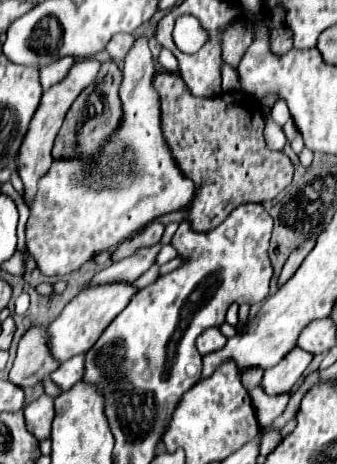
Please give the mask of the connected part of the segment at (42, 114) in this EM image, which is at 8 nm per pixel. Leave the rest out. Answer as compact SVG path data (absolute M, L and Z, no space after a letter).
M87 58L87 60L77 60L73 64L73 68L69 70L67 78L63 78L59 84L51 86L43 98L41 98L41 104L39 104L39 110L35 112L33 120L31 120L31 126L29 126L29 132L23 140L23 146L21 146L21 152L19 152L19 160L17 160L17 168L19 168L19 176L25 184L25 204L31 206L35 194L37 194L37 184L39 184L39 178L43 178L43 174L47 174L47 170L51 168L51 148L53 148L53 140L59 132L59 126L63 124L63 118L67 114L67 110L71 108L71 104L75 102L77 94L83 92L87 86L91 86L91 82L95 82L95 76L99 74L99 66L101 62L99 60L93 60L93 58Z

